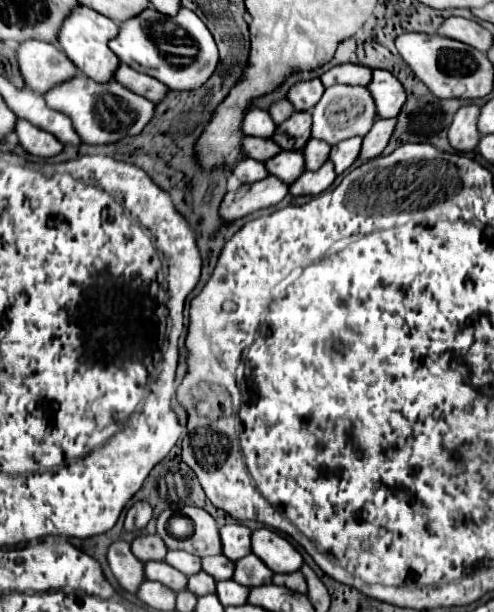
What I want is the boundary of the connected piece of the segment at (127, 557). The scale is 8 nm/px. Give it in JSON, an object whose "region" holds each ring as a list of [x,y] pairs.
{"region":[[[116,541],[110,545],[108,563],[116,581],[130,593],[136,593],[138,587],[146,581],[144,563],[134,557],[126,541]]]}

